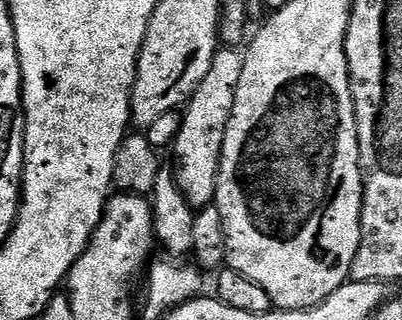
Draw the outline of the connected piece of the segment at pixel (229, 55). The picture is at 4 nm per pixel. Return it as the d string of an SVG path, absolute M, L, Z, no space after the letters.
M219 49L218 54L212 60L212 68L208 68L208 76L204 76L204 80L195 88L193 96L185 107L186 115L182 118L178 139L174 142L172 169L177 177L180 192L184 192L188 204L195 208L205 208L214 202L214 193L218 187L218 169L222 163L224 136L236 100L236 88L240 88L240 72L244 72L242 59L243 55L237 49Z

